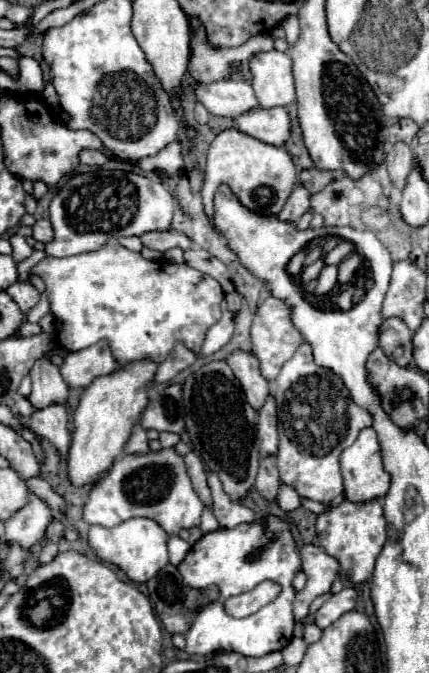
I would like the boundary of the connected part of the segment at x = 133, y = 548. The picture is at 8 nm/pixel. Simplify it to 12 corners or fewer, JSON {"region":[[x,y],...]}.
{"region":[[149,518],[91,526],[97,558],[145,584],[169,562],[167,532]]}

